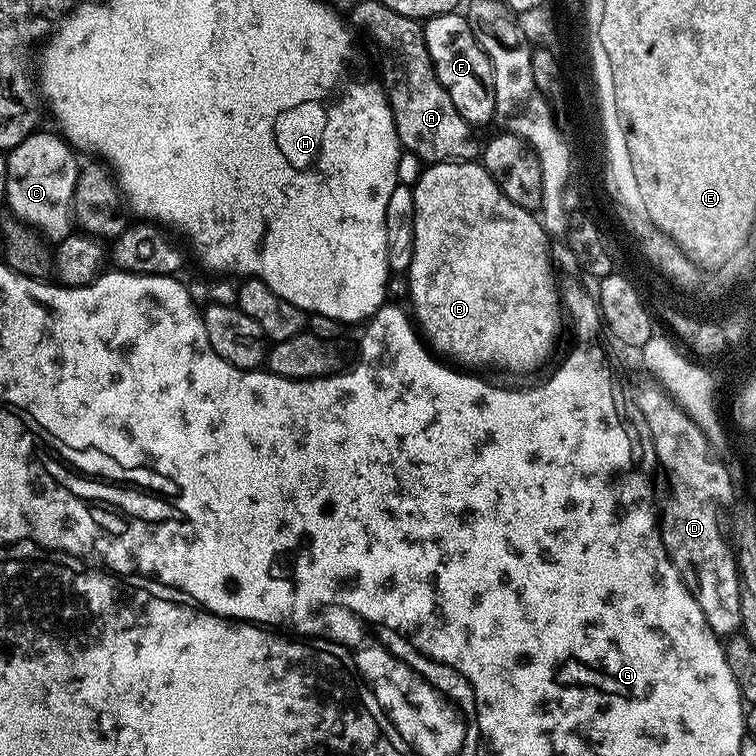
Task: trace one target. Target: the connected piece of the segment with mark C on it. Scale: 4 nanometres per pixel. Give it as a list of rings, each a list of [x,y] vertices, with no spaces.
[[[44,131],[33,132],[7,153],[6,207],[11,215],[26,221],[41,236],[59,242],[74,232],[72,203],[75,200],[76,179],[80,168],[76,164],[77,153],[68,141],[55,131]]]

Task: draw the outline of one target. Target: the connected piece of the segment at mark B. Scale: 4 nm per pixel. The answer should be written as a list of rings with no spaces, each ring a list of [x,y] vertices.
[[[483,163],[429,164],[423,170],[425,172],[417,178],[416,184],[411,185],[414,200],[413,258],[406,271],[408,295],[413,308],[411,311],[414,313],[415,321],[422,331],[423,337],[437,353],[442,352],[440,354],[443,357],[449,358],[448,356],[450,356],[462,364],[494,364],[498,368],[504,366],[514,372],[526,372],[530,368],[536,367],[551,352],[552,343],[555,342],[556,335],[560,332],[560,316],[562,317],[558,288],[555,280],[554,282],[552,280],[548,262],[550,237],[545,232],[543,223],[529,209],[510,202],[510,198],[506,198],[506,194],[502,194],[502,190],[494,182],[492,175],[485,170]]]

